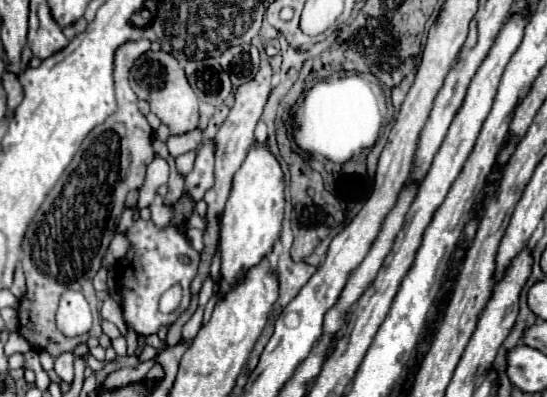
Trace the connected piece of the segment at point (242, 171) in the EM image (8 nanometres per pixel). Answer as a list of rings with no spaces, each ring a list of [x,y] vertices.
[[[253,142],[247,158],[233,176],[227,206],[221,222],[221,276],[227,284],[243,278],[247,268],[259,264],[259,260],[273,248],[281,232],[285,210],[285,180],[279,160],[271,154],[267,142]]]

